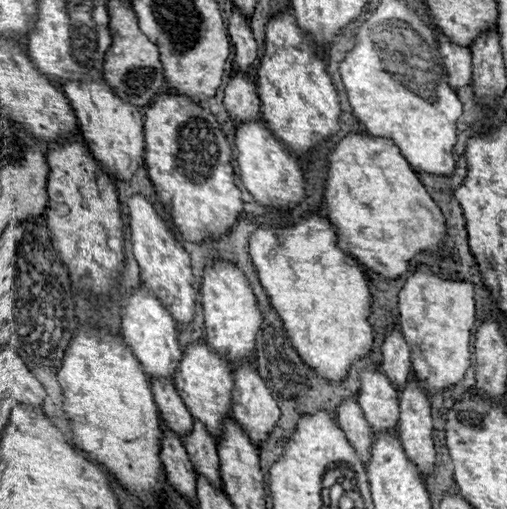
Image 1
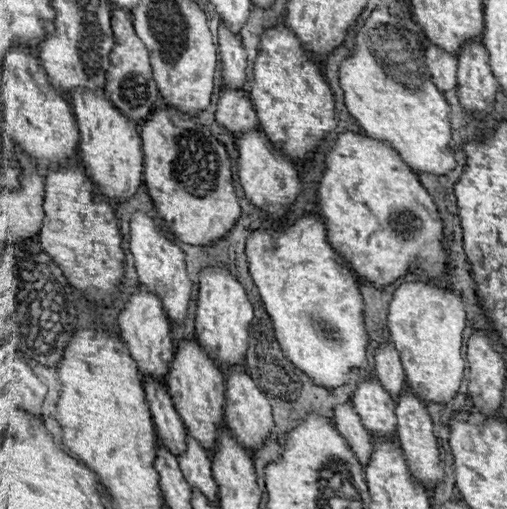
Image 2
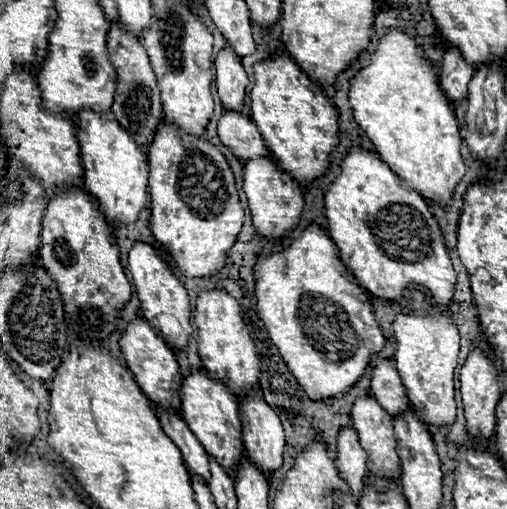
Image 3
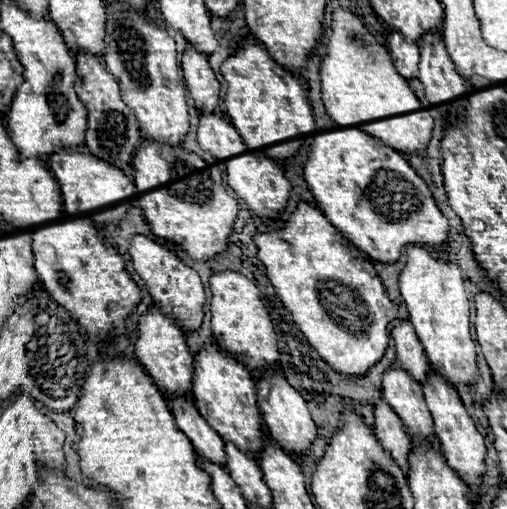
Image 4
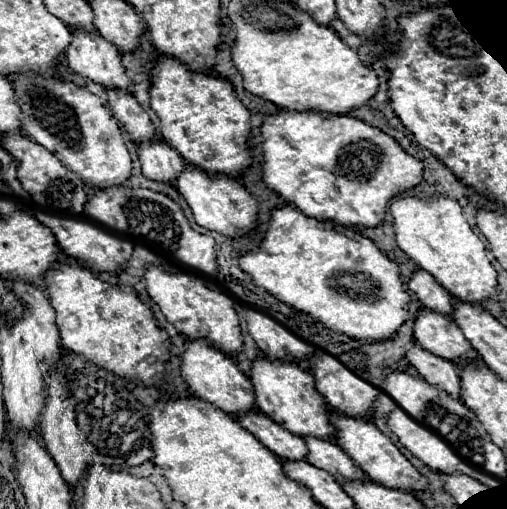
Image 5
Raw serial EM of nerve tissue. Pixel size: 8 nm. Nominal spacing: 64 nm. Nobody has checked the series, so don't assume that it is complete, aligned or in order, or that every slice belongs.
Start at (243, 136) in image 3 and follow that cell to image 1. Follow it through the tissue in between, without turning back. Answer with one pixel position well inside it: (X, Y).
(241, 100)

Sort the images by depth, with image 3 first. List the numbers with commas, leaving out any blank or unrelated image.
3, 4, 5, 2, 1

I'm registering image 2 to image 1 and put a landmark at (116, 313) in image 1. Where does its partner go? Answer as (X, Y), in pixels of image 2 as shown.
(113, 303)

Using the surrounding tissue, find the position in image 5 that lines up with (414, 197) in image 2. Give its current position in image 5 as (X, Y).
(355, 133)

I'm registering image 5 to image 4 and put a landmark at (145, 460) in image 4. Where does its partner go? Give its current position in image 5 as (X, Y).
(243, 485)

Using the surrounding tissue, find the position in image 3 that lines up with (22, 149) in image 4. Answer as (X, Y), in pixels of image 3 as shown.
(50, 94)

